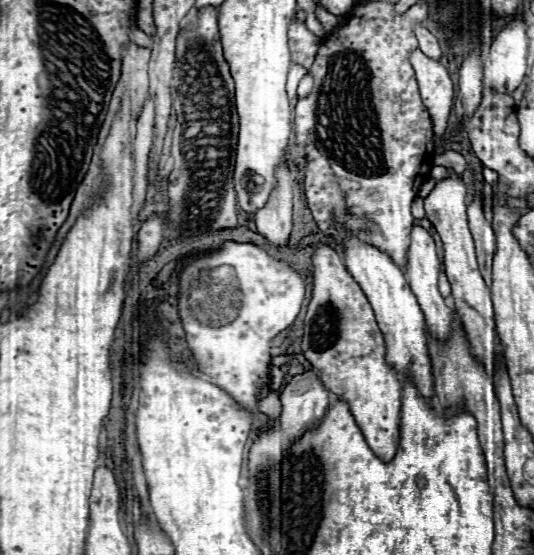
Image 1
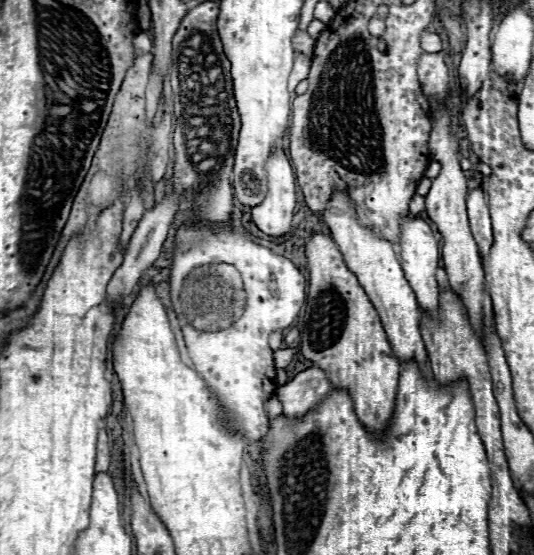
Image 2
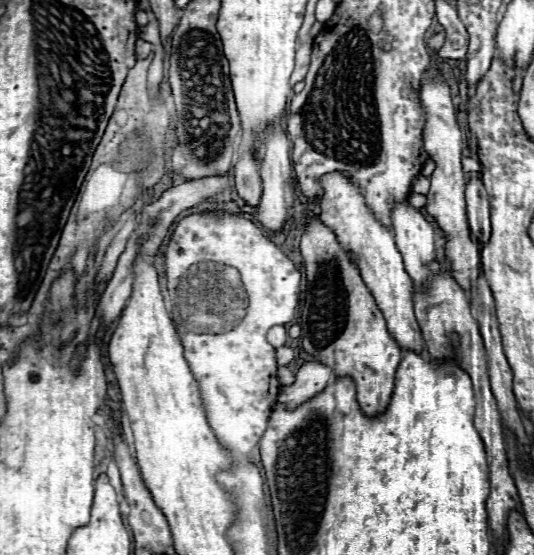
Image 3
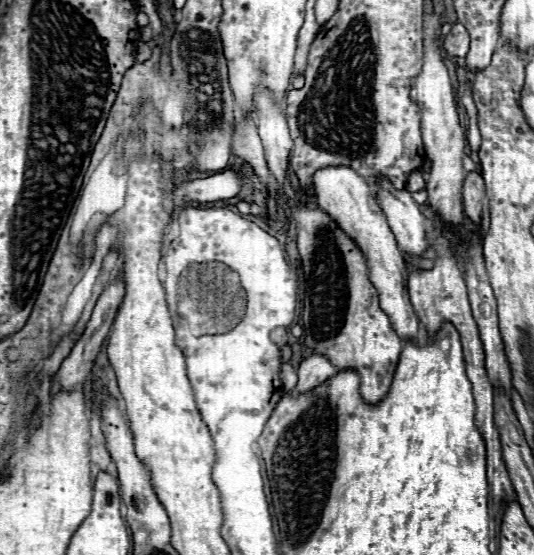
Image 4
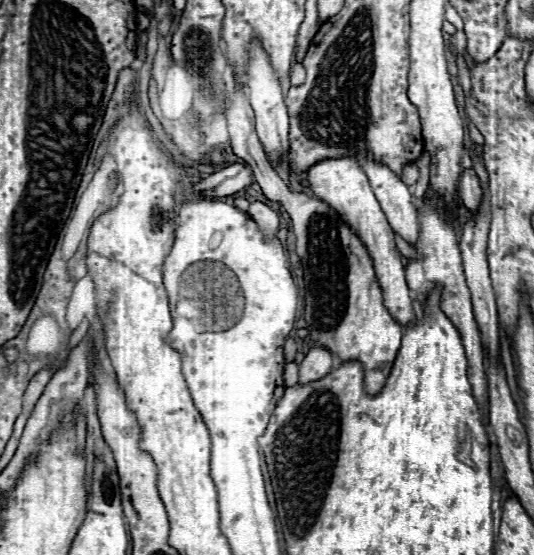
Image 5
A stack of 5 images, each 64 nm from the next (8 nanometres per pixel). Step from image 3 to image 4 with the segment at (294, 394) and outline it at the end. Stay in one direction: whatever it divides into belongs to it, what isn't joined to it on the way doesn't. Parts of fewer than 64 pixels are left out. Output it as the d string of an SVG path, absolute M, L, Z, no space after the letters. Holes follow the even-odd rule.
M312 354L298 366L298 384L292 390L292 394L308 392L308 390L316 388L318 384L322 384L324 380L328 380L330 376L334 376L336 372L338 372L338 368L334 368L330 364L330 360L326 360L326 356Z

